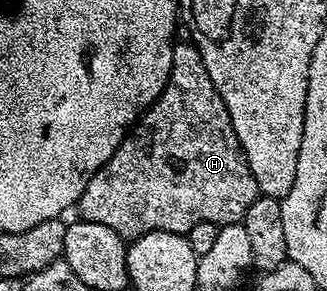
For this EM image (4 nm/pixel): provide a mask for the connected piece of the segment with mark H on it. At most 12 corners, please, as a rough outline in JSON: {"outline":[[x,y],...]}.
{"outline":[[191,40],[79,216],[125,239],[261,196]]}

